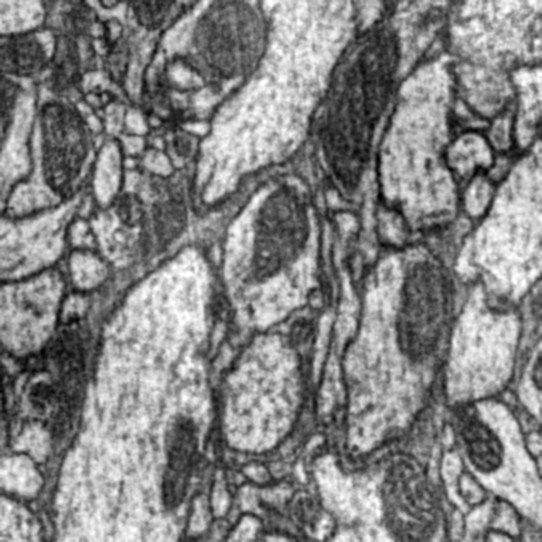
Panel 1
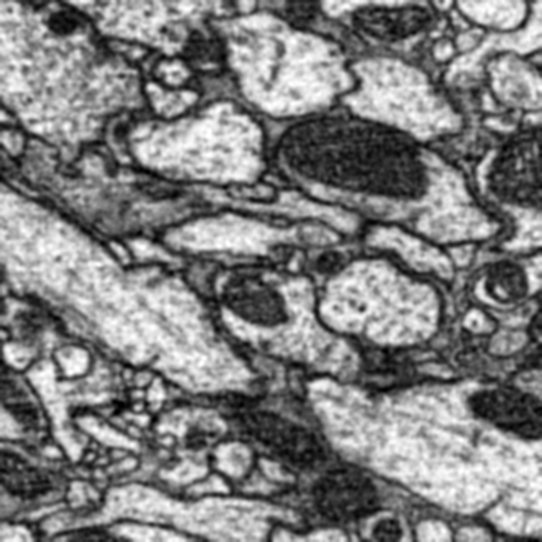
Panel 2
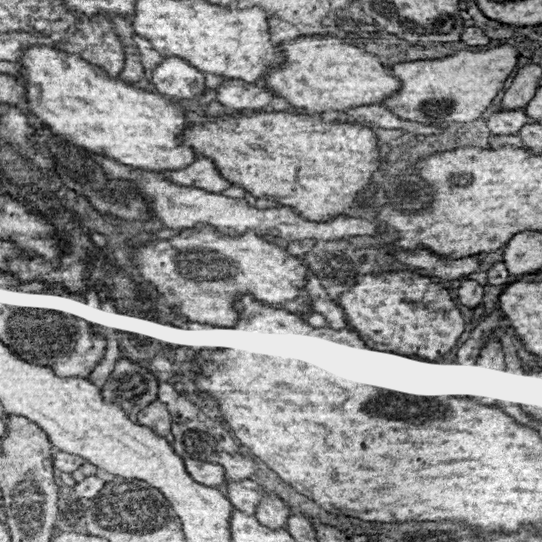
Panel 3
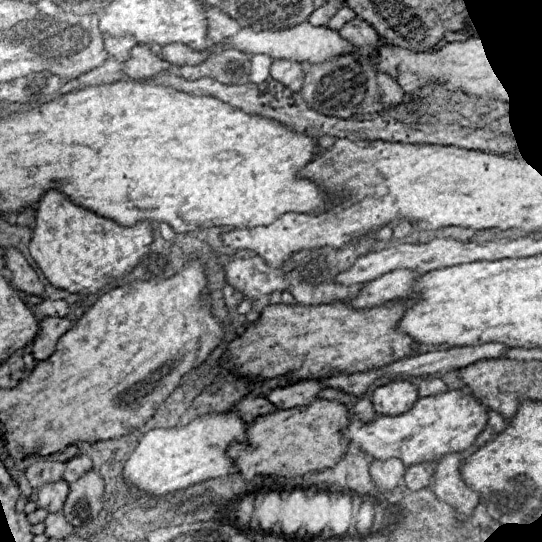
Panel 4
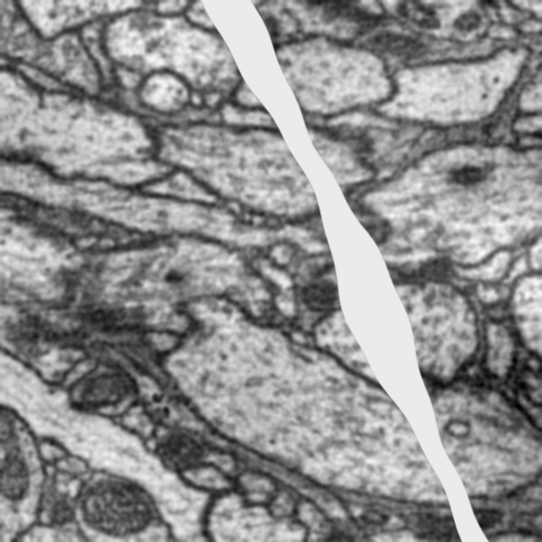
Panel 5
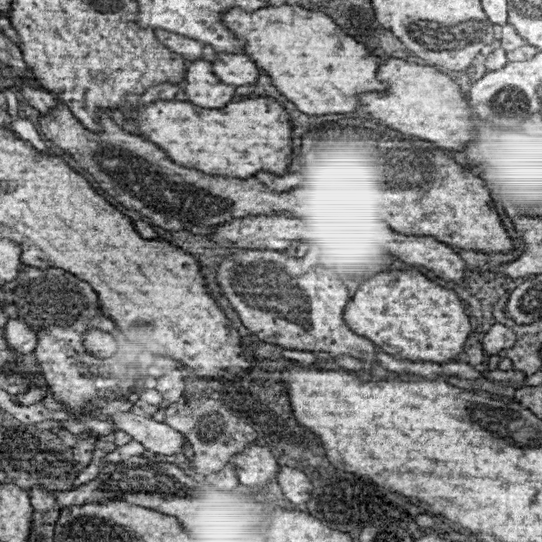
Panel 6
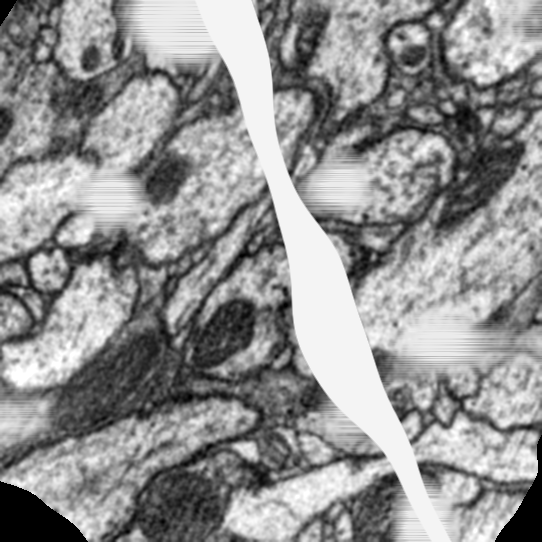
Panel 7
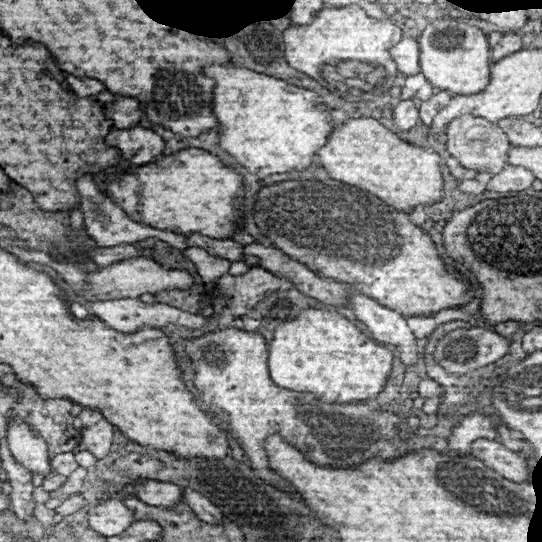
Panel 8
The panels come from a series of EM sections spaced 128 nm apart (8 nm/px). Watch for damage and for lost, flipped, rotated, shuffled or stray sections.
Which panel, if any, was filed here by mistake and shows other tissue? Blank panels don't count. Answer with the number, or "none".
none

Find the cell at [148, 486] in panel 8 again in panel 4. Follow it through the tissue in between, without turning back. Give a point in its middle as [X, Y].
[119, 48]

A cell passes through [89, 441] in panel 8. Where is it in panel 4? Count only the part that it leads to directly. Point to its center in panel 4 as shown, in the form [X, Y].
[290, 74]

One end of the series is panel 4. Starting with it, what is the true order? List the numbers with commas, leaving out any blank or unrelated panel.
4, 5, 3, 7, 1, 6, 2, 8

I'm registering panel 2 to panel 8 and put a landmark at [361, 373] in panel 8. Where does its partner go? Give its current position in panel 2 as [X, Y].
[409, 314]

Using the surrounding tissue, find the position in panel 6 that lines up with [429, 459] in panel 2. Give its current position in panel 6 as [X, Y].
[438, 471]

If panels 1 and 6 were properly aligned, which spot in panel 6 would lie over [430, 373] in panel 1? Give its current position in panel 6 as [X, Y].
[419, 153]

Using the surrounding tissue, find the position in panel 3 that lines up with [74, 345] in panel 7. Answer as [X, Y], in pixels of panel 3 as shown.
[116, 130]

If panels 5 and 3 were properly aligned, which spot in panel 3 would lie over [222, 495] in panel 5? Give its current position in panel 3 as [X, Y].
[232, 500]

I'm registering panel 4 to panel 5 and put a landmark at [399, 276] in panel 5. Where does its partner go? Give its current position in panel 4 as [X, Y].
[135, 285]

